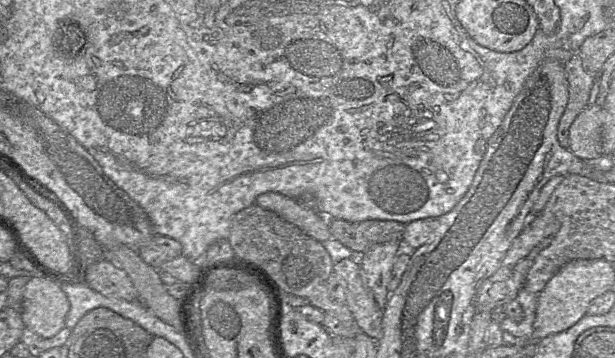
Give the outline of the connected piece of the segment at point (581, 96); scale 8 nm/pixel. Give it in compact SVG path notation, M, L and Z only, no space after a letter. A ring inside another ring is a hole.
M575 53L564 64L568 83L568 102L557 127L557 140L563 148L569 147L569 129L575 118L589 104L595 76L586 71Z

